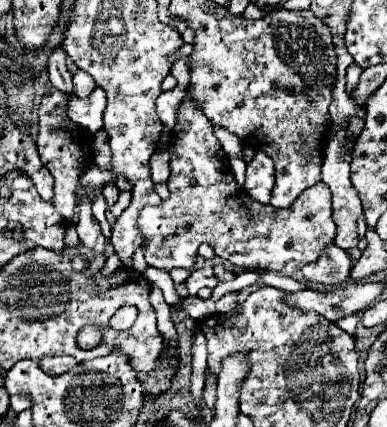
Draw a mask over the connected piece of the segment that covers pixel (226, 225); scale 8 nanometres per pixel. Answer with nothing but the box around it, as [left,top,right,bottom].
[138,95,334,275]

